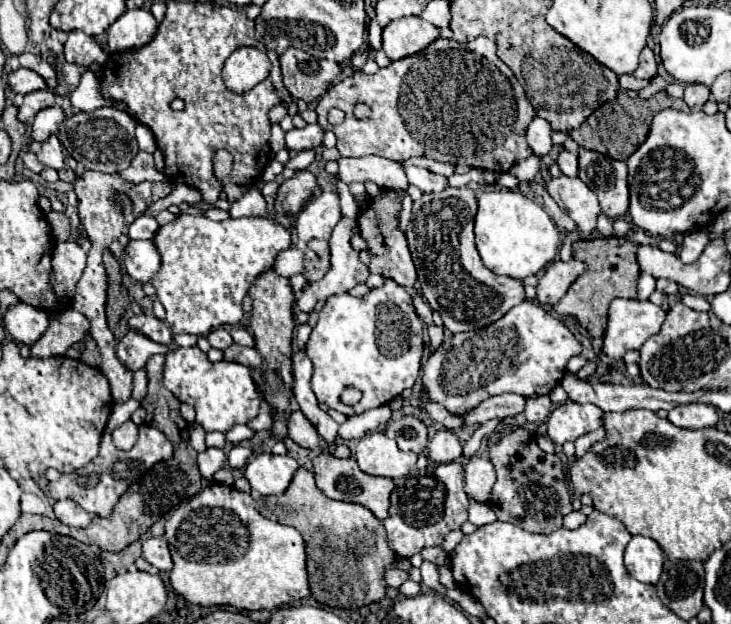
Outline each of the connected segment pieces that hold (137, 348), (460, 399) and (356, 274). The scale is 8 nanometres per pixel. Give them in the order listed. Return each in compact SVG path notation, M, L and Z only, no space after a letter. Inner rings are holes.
M128 330L128 334L118 342L116 356L118 360L132 372L146 366L150 356L154 354L168 354L170 348L164 344L156 344L144 334L138 334L136 330Z
M524 300L488 328L452 334L450 342L444 340L422 370L422 384L430 400L442 404L450 414L460 416L482 400L504 392L514 392L524 398L550 394L564 378L566 362L580 352L582 344L563 322L552 318L542 306Z
M342 218L334 232L332 232L332 238L330 238L330 254L332 254L332 266L328 270L328 274L318 280L318 282L312 282L304 288L304 292L300 294L300 298L296 300L298 308L302 312L312 312L312 308L316 306L318 300L326 300L328 296L334 296L334 294L344 294L348 290L352 290L356 284L364 284L368 280L368 268L358 260L358 252L350 246L350 238L358 232L358 226L356 226L356 220L350 220L350 218Z

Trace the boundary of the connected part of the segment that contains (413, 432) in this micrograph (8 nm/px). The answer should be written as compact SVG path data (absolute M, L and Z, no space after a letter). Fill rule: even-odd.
M400 416L390 422L386 434L396 440L400 450L412 450L416 454L424 452L428 444L428 428L416 416Z

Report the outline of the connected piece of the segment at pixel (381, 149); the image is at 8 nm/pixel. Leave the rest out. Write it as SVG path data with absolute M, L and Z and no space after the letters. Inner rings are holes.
M478 36L472 42L456 42L446 38L436 38L430 46L420 50L418 54L406 56L402 60L392 62L388 68L380 68L376 74L368 76L356 70L352 76L344 78L340 84L334 84L318 102L318 124L322 130L332 130L338 138L336 148L342 156L384 156L388 160L404 162L410 156L426 156L440 162L448 162L452 166L470 166L482 168L490 172L508 172L516 162L528 158L532 150L526 144L526 128L536 116L530 106L524 88L512 74L512 70L496 56L496 44L484 36ZM366 104L372 110L372 116L360 120L354 116L354 106ZM338 106L346 112L342 124L328 124L328 110Z

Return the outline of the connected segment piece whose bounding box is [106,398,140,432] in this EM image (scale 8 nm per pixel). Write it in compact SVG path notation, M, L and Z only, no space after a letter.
M130 398L130 400L122 402L122 404L116 404L116 406L112 408L110 418L108 418L106 430L108 430L108 432L112 432L112 430L114 430L114 428L118 428L120 424L124 424L124 422L132 416L132 412L134 412L138 406L140 406L140 404L138 404L134 398Z

